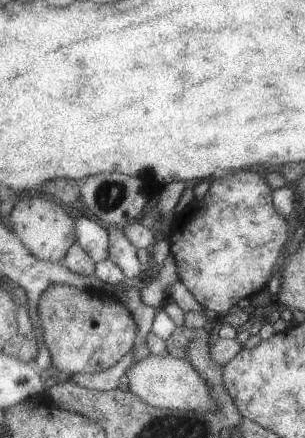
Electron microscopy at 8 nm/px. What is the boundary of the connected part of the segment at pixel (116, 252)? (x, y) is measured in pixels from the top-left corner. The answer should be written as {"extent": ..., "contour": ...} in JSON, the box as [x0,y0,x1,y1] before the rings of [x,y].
{"extent":[108,227,146,279],"contour":[[[110,227],[108,230],[110,235],[110,258],[125,271],[127,278],[137,279],[137,275],[146,267],[139,261],[138,247],[135,247],[129,241],[129,237],[125,235],[122,228]]]}

